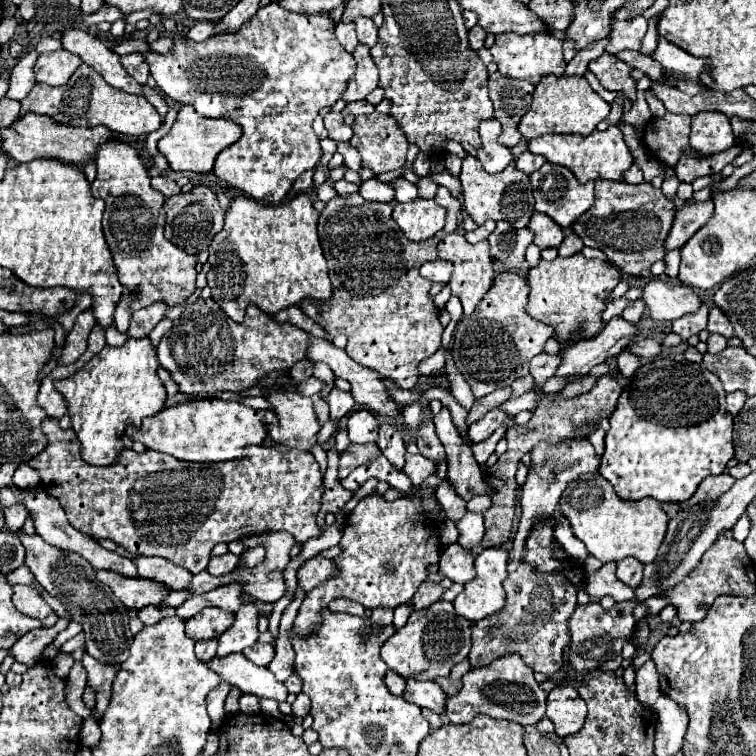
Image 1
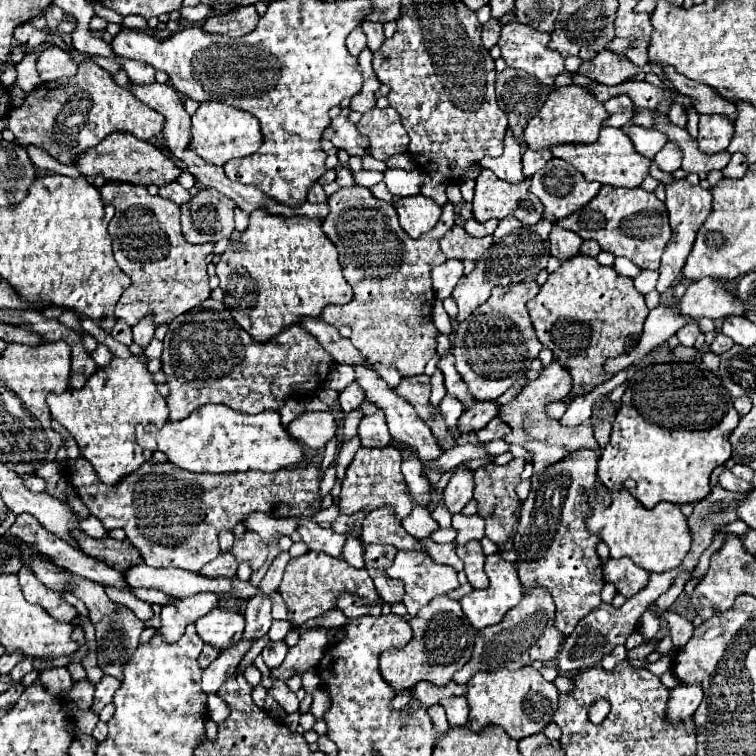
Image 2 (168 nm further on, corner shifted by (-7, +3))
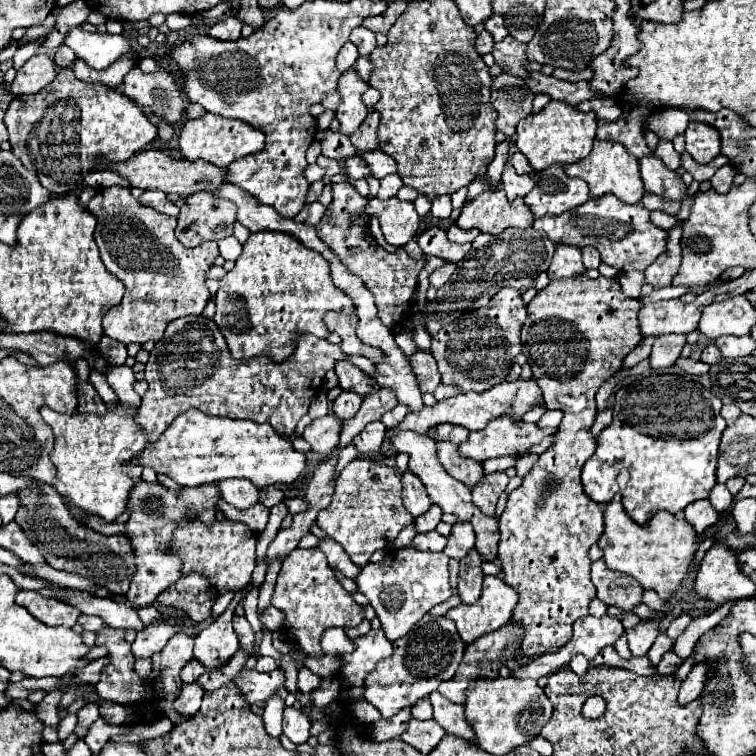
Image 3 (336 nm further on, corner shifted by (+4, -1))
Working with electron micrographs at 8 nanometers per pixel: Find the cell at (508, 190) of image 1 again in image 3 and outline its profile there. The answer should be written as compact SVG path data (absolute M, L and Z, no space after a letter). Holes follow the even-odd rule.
M490 190L490 192L482 192L476 200L472 200L470 204L464 206L460 218L456 220L456 224L462 230L470 230L470 228L478 228L484 234L500 234L502 230L514 226L514 228L528 228L534 222L534 214L532 210L528 210L528 206L524 204L522 198L516 198L512 204L506 200L504 190Z

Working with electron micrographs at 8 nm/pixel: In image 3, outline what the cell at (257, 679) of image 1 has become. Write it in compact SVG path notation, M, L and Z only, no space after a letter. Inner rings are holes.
M296 708L284 710L284 736L288 736L294 744L304 744L310 738L310 720L304 716L304 712Z

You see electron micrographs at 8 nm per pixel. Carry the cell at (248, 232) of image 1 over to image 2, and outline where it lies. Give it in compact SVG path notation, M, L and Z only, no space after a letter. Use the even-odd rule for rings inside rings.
M263 208L249 214L249 226L243 232L231 236L231 246L221 254L217 264L217 278L225 292L225 306L237 324L247 330L255 340L267 342L279 334L285 326L299 322L301 316L319 316L327 304L345 304L353 298L351 286L341 274L337 250L333 242L323 234L321 222L307 216L275 216Z

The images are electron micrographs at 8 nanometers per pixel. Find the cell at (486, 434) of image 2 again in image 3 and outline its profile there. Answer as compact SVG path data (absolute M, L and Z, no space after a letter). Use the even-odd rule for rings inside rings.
M496 418L486 428L470 432L468 440L458 446L462 458L484 462L488 458L506 454L526 454L534 444L550 436L550 430L538 428L536 423L526 423L514 418Z

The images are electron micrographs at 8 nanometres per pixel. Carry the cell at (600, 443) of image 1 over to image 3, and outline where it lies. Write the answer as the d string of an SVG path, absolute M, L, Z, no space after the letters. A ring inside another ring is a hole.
M648 337L643 339L645 341L641 341L631 352L626 356L624 359L624 362L622 364L621 370L623 370L626 367L631 368L632 366L635 366L638 362L646 359L649 357L652 344L654 343L655 338L654 337Z

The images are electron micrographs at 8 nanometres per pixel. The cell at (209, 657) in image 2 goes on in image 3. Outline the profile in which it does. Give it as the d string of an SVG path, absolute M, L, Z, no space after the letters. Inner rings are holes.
M190 660L184 668L182 668L182 672L180 672L180 680L182 680L182 684L192 684L192 682L196 682L198 678L200 678L200 674L204 674L206 670L204 670L204 666L200 666L200 662L196 662L196 660Z

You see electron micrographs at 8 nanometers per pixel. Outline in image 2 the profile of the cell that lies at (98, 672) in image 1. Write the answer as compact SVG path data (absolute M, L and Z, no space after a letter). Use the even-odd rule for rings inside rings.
M103 676L97 686L95 686L95 700L93 700L93 712L99 712L105 704L109 704L113 700L113 694L115 690L121 686L121 682L117 678L111 678L111 676Z

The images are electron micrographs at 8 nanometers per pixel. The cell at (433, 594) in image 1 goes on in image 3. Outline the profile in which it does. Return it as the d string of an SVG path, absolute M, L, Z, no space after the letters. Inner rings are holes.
M412 546L392 550L382 562L370 562L356 578L358 590L370 600L376 616L382 622L382 630L390 642L404 636L432 606L448 600L450 590L448 556L444 552L422 552Z

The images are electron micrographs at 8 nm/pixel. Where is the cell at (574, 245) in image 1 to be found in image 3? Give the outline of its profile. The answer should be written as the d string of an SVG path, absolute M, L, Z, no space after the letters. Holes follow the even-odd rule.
M582 248L582 258L584 258L584 266L588 270L600 266L600 254L596 248Z

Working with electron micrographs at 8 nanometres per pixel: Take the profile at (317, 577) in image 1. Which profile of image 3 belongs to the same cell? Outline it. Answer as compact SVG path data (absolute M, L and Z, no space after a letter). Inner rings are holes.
M296 548L284 560L276 580L274 594L272 594L272 606L280 608L286 616L286 622L282 628L284 636L290 642L294 642L306 656L312 656L312 658L324 656L320 648L320 638L324 630L334 626L352 628L362 622L362 606L356 604L352 594L340 586L340 582L334 576L334 570L328 566L324 558L324 552L316 548L310 548L310 550Z

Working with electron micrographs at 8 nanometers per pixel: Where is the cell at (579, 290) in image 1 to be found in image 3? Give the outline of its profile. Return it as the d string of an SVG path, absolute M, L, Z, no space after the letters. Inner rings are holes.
M584 274L584 276L578 276L578 278L550 280L550 284L548 284L544 290L540 290L540 292L532 298L532 302L528 304L528 320L526 320L524 326L522 326L522 352L528 356L528 364L530 364L530 368L532 368L532 378L536 380L536 384L538 384L540 390L542 390L542 398L544 398L546 408L552 408L552 410L558 408L558 410L562 410L562 412L564 412L564 418L562 418L562 424L560 424L560 432L554 436L554 446L552 446L548 452L540 454L536 466L524 476L522 486L520 486L518 490L514 490L514 492L508 496L506 510L504 510L504 514L498 518L500 534L502 534L500 546L498 546L498 558L500 558L502 570L504 570L504 582L506 582L508 586L512 586L512 588L518 592L518 596L520 596L518 606L514 608L512 622L514 622L514 624L520 624L520 626L524 628L524 636L520 638L520 644L522 644L520 650L522 650L524 656L542 656L542 654L546 654L546 652L554 652L554 650L566 646L566 644L570 642L570 638L572 638L572 624L574 624L574 620L586 616L586 614L588 614L588 604L590 604L590 600L596 598L596 588L594 588L594 584L592 584L592 580L590 580L590 564L592 564L592 560L590 560L590 556L588 556L588 550L590 550L592 544L598 542L598 538L600 538L600 534L602 534L602 530L604 530L604 512L602 512L600 504L596 504L596 502L592 502L590 498L586 498L586 494L584 494L584 490L582 490L582 482L580 482L580 472L582 472L584 462L586 462L586 460L594 454L594 450L596 450L596 438L590 434L590 426L594 424L594 418L596 418L596 400L594 400L594 396L596 396L598 388L604 384L604 380L608 380L614 372L618 372L618 370L622 368L624 358L626 358L626 356L630 354L630 350L642 340L640 326L638 326L638 312L640 312L640 306L642 306L640 300L634 300L634 298L624 296L624 292L622 292L622 288L620 288L620 284L618 284L616 280L610 280L610 278L604 278L604 276L598 276L596 280L592 280L592 278L588 278L586 274Z

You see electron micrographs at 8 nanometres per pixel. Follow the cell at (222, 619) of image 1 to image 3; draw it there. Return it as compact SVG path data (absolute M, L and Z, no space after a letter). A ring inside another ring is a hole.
M234 604L228 606L228 610L220 614L214 624L204 628L194 638L194 658L206 670L218 670L240 648L236 632L232 628L232 614L234 614Z

